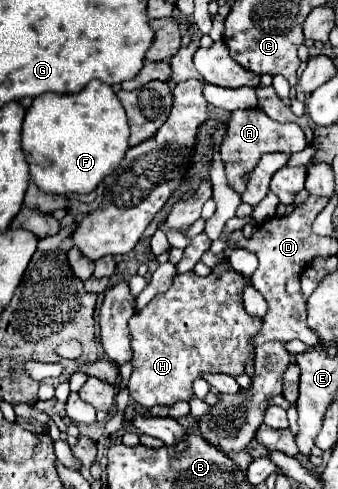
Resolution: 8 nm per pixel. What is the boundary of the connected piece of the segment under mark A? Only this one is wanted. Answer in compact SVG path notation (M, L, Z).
M261 108L231 112L229 122L227 122L227 134L221 142L221 158L223 158L223 164L225 164L225 176L227 176L229 186L237 194L243 194L245 186L247 186L245 174L249 174L257 166L259 158L265 152L289 152L287 144L291 144L291 152L301 152L307 146L305 134L297 124L275 122Z

